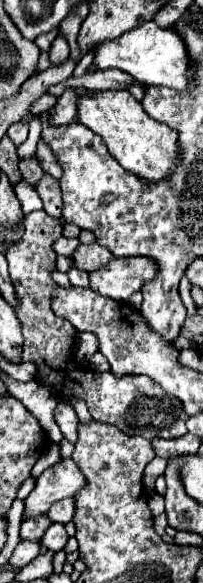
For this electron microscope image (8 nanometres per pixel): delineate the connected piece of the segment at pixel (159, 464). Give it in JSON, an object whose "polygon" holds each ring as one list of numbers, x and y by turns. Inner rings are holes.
{"polygon":[[154,457,153,460,146,466,143,475,143,485,145,489,153,491,155,489,155,481,157,477,164,474,167,466,167,459]]}

